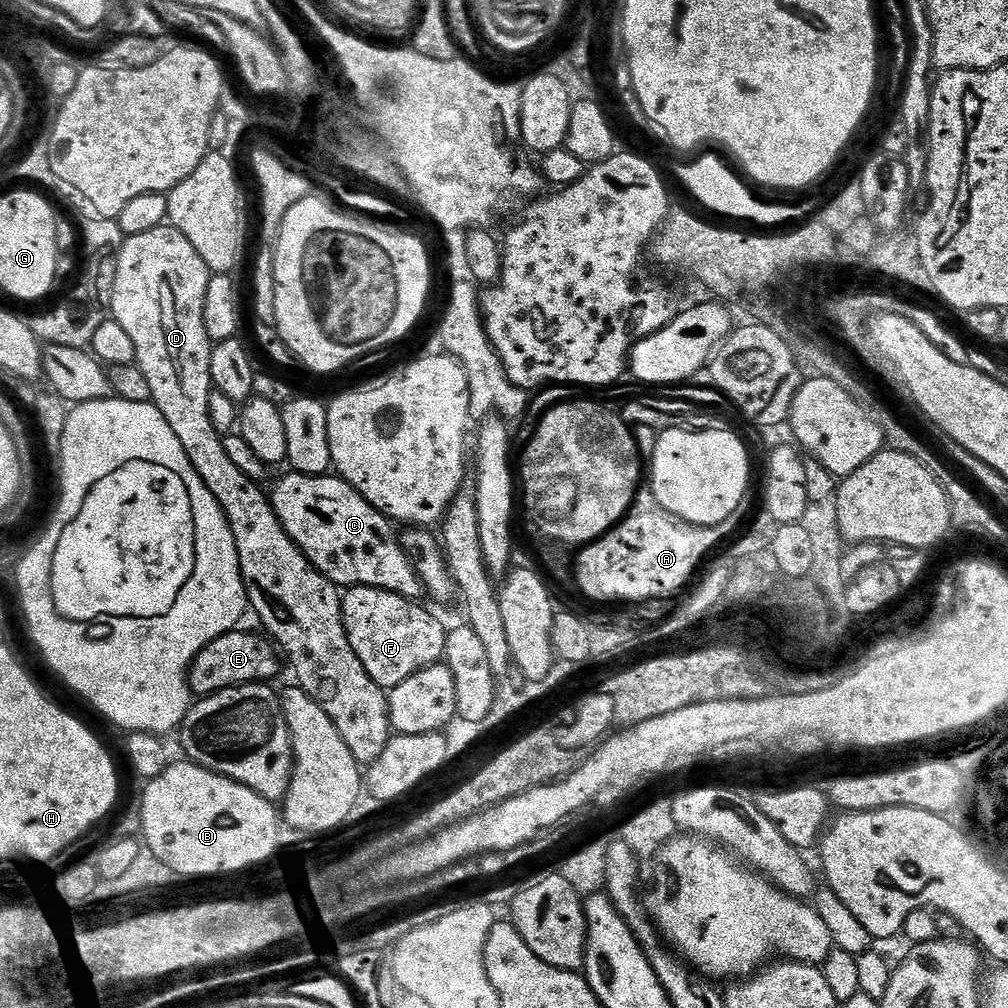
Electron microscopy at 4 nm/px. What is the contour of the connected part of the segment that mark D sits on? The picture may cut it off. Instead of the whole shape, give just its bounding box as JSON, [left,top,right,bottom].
[111,226,394,766]

